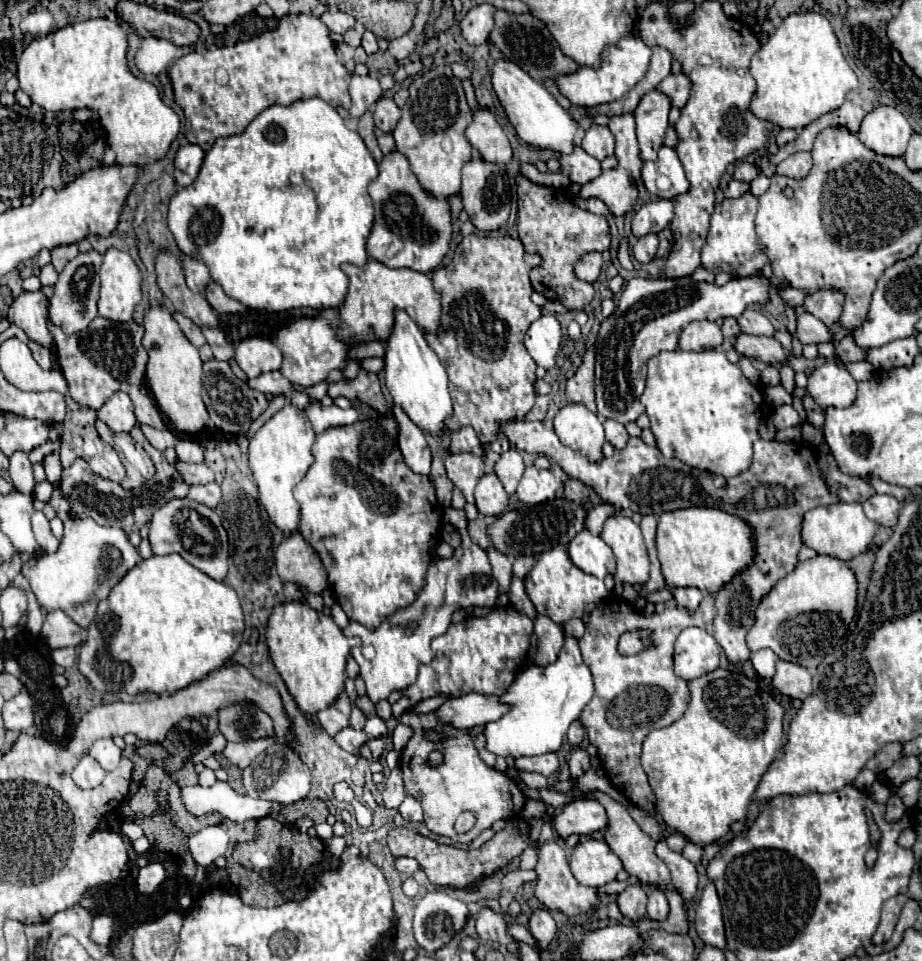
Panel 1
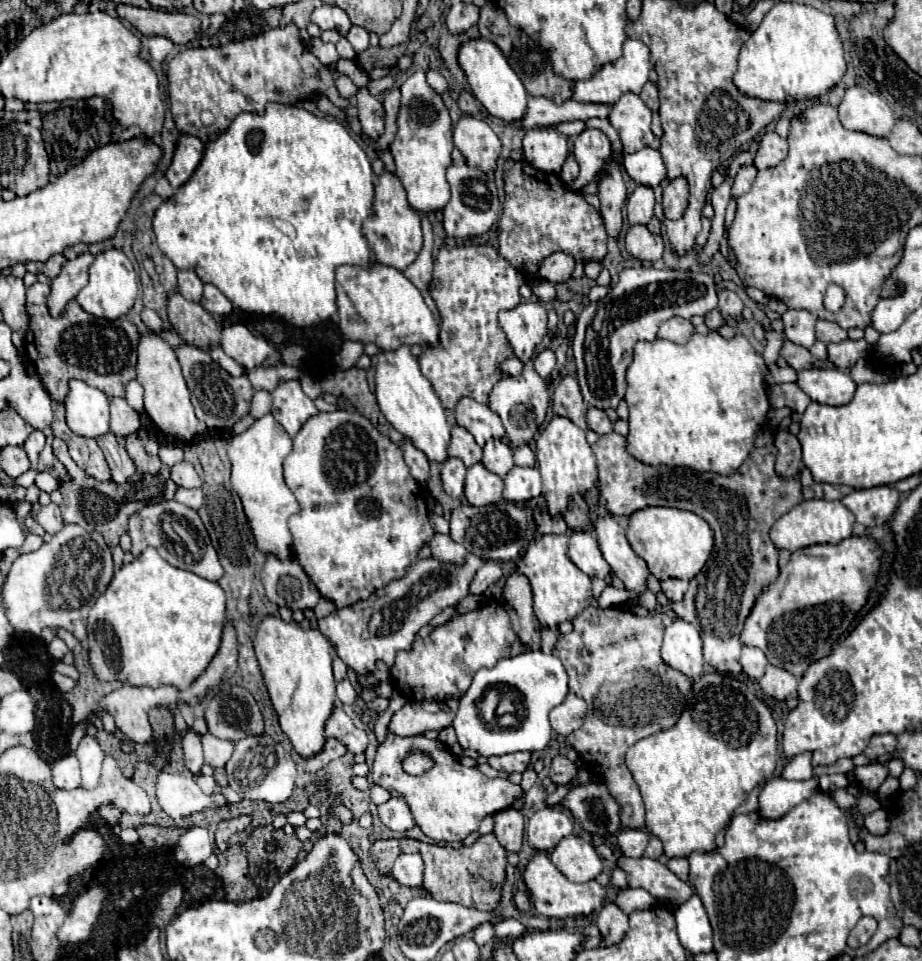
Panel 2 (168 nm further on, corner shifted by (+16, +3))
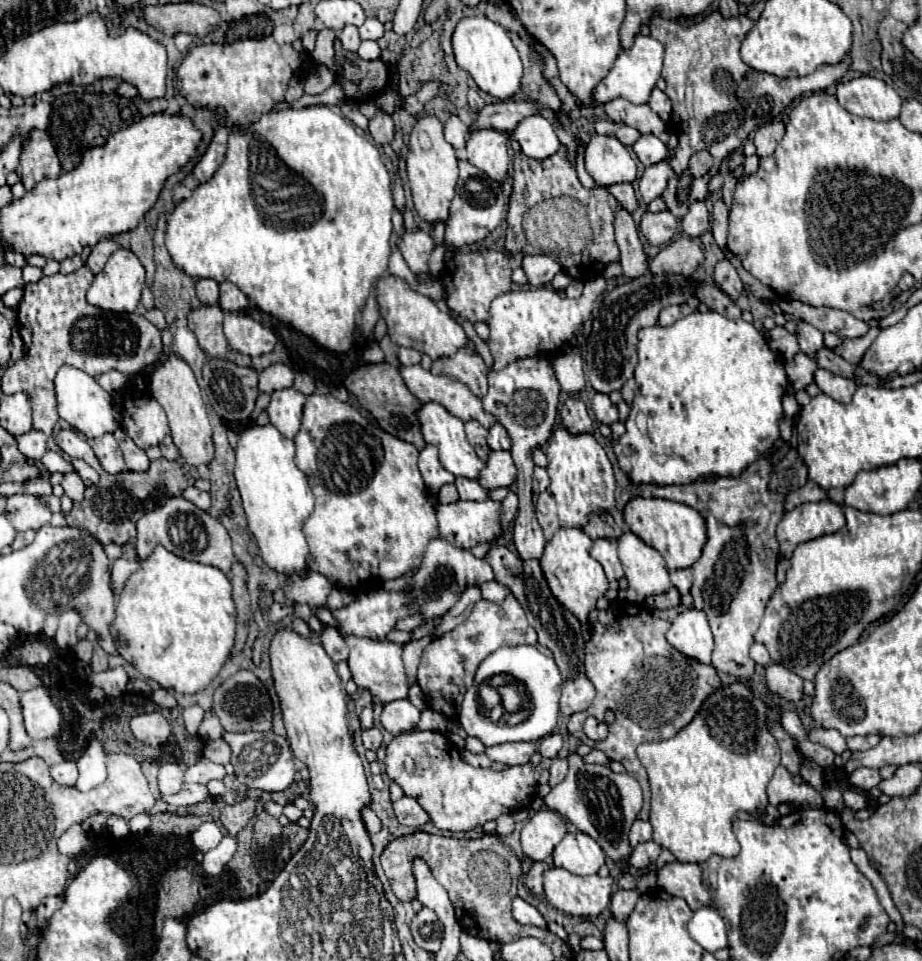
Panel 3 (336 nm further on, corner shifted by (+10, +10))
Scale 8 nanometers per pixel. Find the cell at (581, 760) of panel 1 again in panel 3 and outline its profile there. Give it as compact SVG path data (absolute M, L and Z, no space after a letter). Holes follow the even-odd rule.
M556 757L552 761L552 767L550 767L550 787L558 785L566 777L566 771L568 771L568 759L566 757Z

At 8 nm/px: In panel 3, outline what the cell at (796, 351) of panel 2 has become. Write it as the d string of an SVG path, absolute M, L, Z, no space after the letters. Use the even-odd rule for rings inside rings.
M822 347L822 351L818 351L818 355L814 357L814 361L818 363L818 367L828 369L832 373L844 375L844 377L854 377L854 365L844 361L840 355L836 355L832 349Z

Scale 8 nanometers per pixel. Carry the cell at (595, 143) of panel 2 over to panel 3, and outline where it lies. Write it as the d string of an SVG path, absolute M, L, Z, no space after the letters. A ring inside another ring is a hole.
M590 135L590 143L584 147L586 171L592 175L596 185L606 187L612 183L636 179L636 163L628 149L612 135Z

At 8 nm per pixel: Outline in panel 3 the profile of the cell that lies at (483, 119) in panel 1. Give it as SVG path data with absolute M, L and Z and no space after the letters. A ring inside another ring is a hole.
M472 129L468 133L468 161L494 181L504 181L510 165L508 139L502 131Z

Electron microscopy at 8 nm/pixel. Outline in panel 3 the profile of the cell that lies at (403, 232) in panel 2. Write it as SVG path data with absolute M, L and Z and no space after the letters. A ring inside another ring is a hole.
M404 231L398 239L398 249L412 273L428 271L428 257L434 249L434 241L426 231Z

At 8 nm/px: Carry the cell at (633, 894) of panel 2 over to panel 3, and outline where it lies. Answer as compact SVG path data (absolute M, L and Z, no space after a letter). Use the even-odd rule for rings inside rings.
M620 889L612 895L612 903L610 903L610 911L614 917L618 917L620 921L624 921L632 909L634 909L634 903L638 901L640 897L640 891L632 889L632 891L626 891L626 889Z

